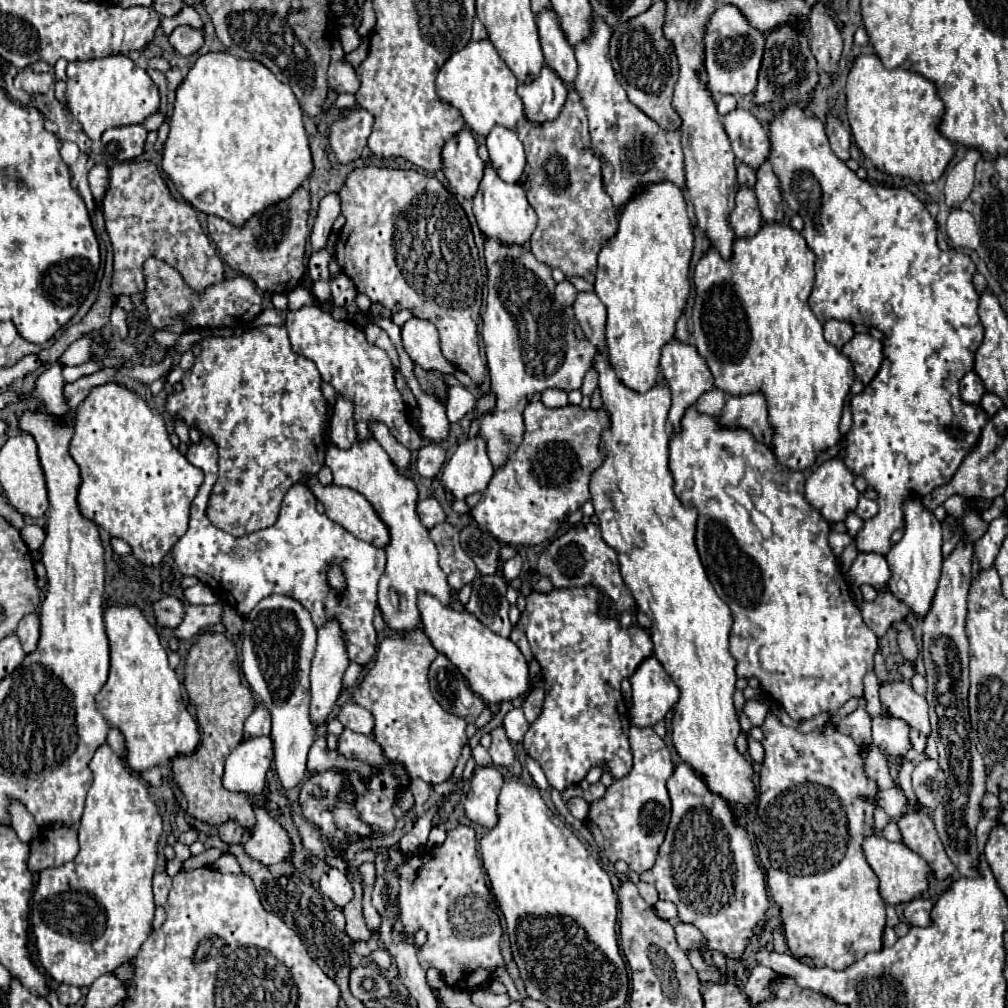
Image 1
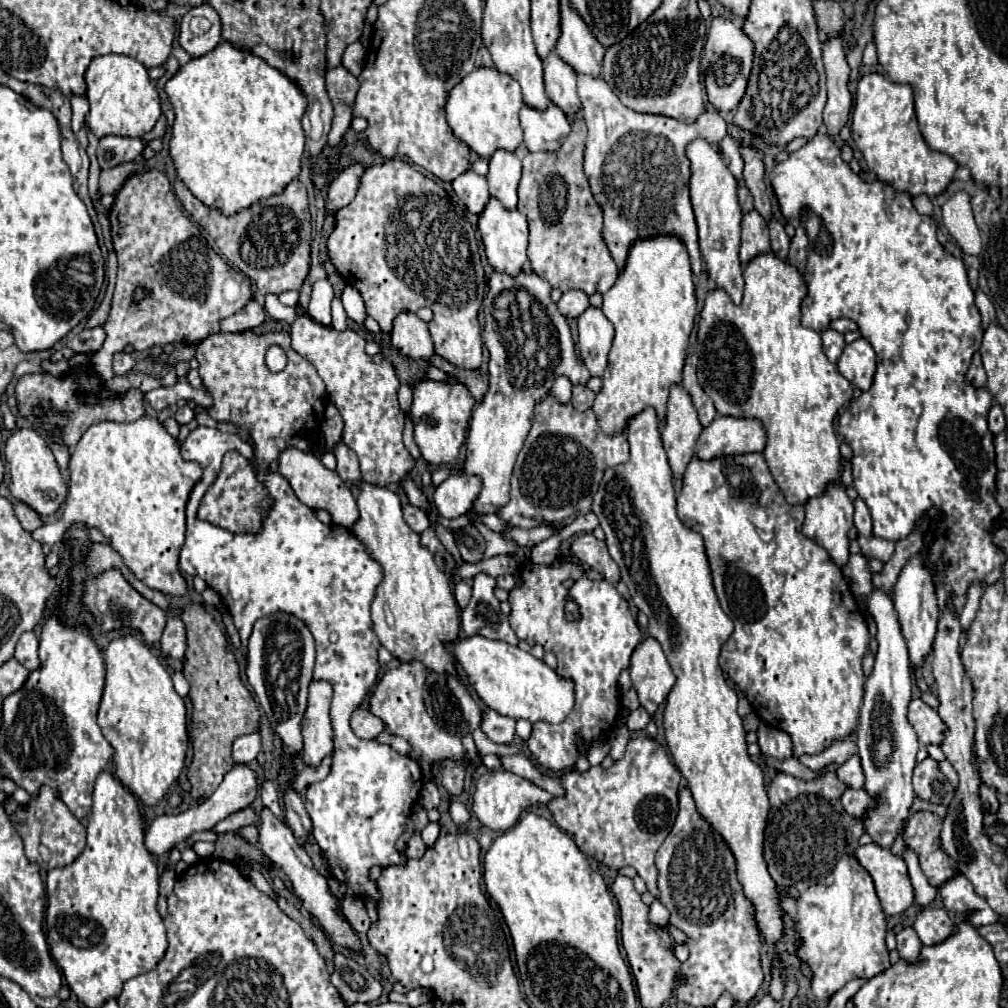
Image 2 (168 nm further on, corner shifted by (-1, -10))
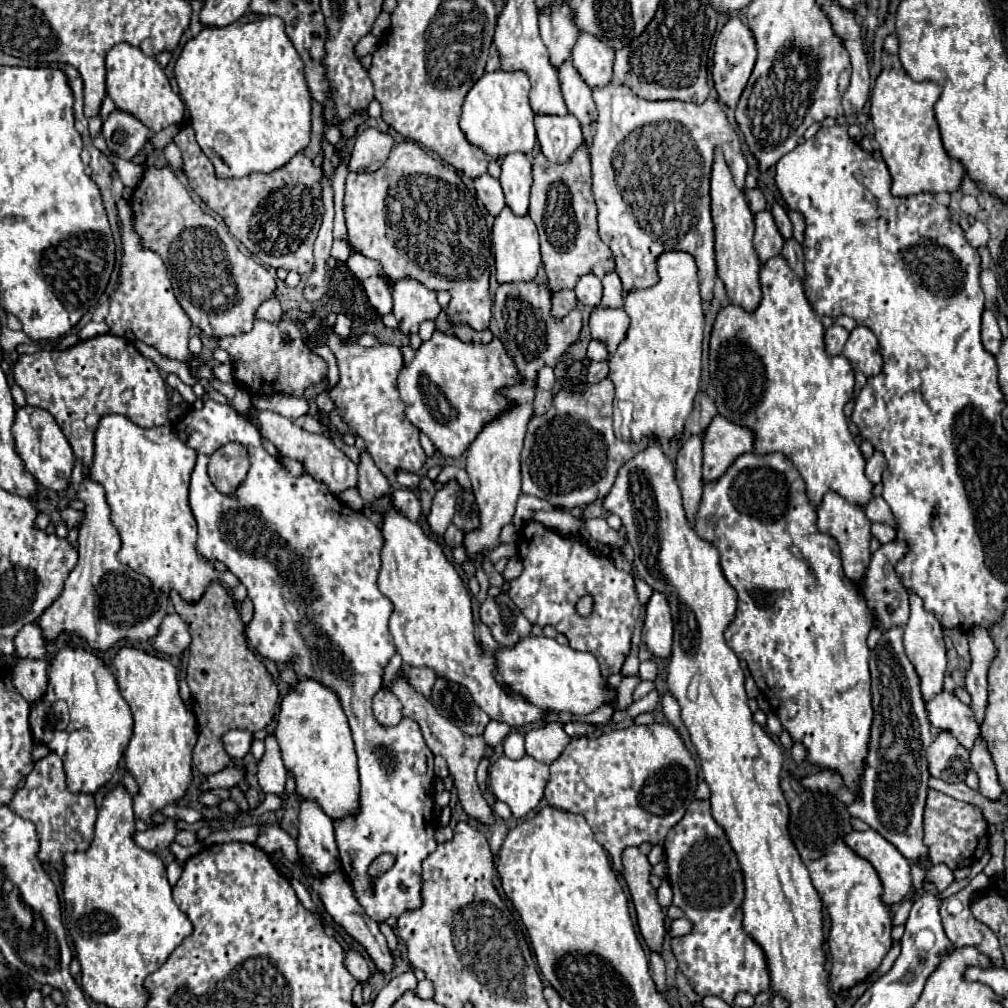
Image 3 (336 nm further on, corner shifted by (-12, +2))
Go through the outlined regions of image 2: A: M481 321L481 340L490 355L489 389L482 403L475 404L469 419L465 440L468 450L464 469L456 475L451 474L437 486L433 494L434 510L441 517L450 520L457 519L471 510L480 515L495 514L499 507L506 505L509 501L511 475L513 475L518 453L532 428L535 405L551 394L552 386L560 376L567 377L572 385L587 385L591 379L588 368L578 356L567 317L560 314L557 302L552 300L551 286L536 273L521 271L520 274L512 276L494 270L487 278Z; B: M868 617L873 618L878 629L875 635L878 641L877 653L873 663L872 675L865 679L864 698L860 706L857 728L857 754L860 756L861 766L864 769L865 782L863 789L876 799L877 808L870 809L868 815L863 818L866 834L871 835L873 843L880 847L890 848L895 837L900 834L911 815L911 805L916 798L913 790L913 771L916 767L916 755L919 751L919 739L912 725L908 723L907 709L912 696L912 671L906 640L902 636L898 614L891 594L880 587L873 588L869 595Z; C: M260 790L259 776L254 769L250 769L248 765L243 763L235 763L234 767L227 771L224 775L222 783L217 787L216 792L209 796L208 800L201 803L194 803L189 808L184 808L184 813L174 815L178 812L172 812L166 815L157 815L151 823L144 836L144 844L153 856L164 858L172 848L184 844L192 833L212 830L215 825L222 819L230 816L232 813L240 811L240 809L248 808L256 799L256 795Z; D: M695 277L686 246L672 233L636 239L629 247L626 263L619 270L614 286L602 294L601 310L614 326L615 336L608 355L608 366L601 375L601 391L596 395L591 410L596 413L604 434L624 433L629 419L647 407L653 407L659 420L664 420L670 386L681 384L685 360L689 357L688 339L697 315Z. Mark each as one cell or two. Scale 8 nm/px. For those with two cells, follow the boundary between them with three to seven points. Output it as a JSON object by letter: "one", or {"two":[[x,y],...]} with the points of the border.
{"A":{"two":[[462,470],[475,474],[480,480],[480,490],[473,501],[473,509]]},"B":"one","C":"one","D":"one"}

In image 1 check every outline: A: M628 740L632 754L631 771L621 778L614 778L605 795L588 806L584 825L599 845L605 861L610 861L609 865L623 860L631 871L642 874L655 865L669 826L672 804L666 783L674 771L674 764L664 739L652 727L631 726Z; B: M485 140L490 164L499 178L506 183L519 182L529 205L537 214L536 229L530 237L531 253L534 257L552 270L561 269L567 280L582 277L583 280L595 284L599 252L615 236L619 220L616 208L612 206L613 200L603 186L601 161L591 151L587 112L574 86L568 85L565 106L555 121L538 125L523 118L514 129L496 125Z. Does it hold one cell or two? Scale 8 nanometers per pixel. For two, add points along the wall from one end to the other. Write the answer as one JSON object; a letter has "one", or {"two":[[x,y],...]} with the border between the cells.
{"A":"one","B":{"two":[[514,129],[522,144],[525,156],[524,167],[518,181]]}}

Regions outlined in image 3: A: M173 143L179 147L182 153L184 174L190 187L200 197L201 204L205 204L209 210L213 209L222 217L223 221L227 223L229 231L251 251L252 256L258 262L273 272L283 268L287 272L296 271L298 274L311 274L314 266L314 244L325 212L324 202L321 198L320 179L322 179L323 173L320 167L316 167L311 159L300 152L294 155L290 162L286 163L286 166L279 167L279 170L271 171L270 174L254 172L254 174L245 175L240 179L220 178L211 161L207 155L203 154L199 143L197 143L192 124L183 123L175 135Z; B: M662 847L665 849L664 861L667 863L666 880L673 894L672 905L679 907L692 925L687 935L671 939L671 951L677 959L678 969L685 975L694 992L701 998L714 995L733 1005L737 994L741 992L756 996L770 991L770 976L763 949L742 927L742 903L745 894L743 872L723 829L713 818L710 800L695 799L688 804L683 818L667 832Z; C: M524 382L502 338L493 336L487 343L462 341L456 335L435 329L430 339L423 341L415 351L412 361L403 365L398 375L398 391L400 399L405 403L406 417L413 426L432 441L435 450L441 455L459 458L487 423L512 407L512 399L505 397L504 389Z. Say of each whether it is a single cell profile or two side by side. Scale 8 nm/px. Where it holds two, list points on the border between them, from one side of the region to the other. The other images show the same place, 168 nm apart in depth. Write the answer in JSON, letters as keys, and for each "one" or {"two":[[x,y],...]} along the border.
{"A":"one","B":"one","C":"one"}

